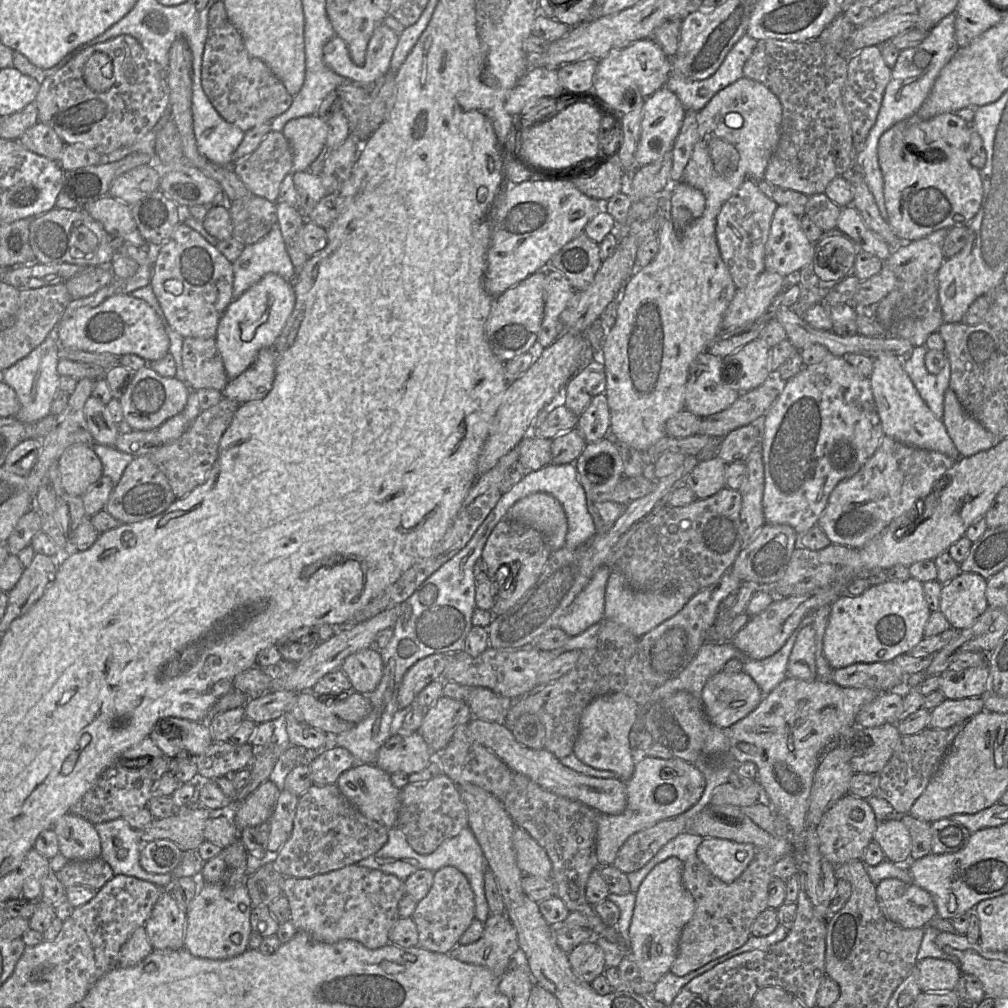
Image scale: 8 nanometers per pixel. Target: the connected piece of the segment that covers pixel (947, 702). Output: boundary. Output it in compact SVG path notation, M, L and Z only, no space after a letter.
M980 696L945 699L931 710L927 728L946 729L958 723L965 723L982 710L984 703Z

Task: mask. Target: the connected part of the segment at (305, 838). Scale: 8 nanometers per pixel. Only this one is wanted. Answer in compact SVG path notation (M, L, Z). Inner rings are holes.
M336 784L312 785L300 797L294 818L294 828L290 838L281 849L269 859L283 877L310 878L315 875L339 870L356 864L378 852L388 840L389 828L365 817L341 793Z

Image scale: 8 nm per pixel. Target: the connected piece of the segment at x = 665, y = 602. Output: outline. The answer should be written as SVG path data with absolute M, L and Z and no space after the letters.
M613 567L606 586L604 619L626 627L636 637L641 638L644 634L678 613L688 600L680 594L635 590L629 586L619 568Z

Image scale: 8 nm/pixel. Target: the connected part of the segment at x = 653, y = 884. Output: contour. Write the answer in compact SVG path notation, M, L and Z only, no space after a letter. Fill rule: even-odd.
M670 857L657 864L635 894L629 926L630 957L637 965L640 977L653 984L670 971L678 953L681 932L695 911L695 901L682 881L683 865L684 862L677 857Z

